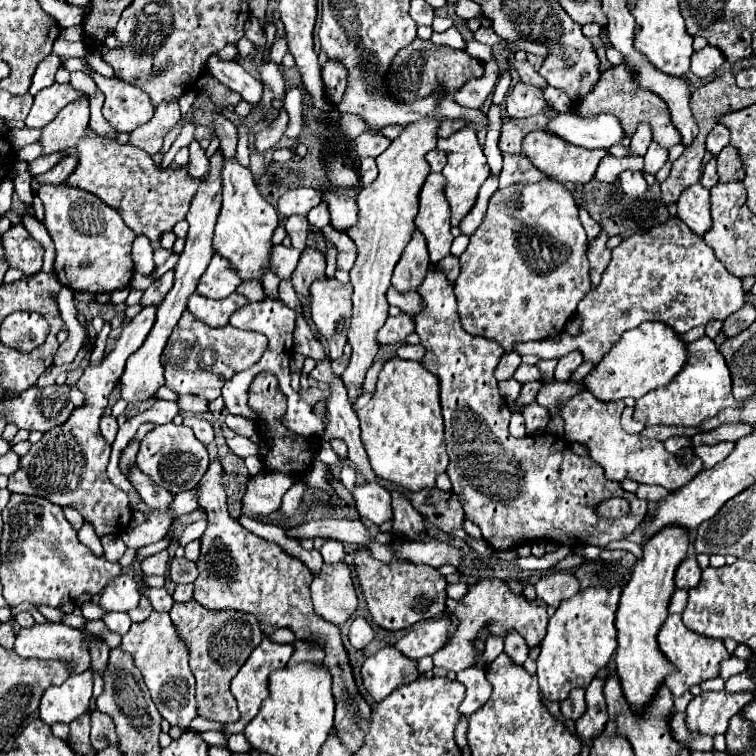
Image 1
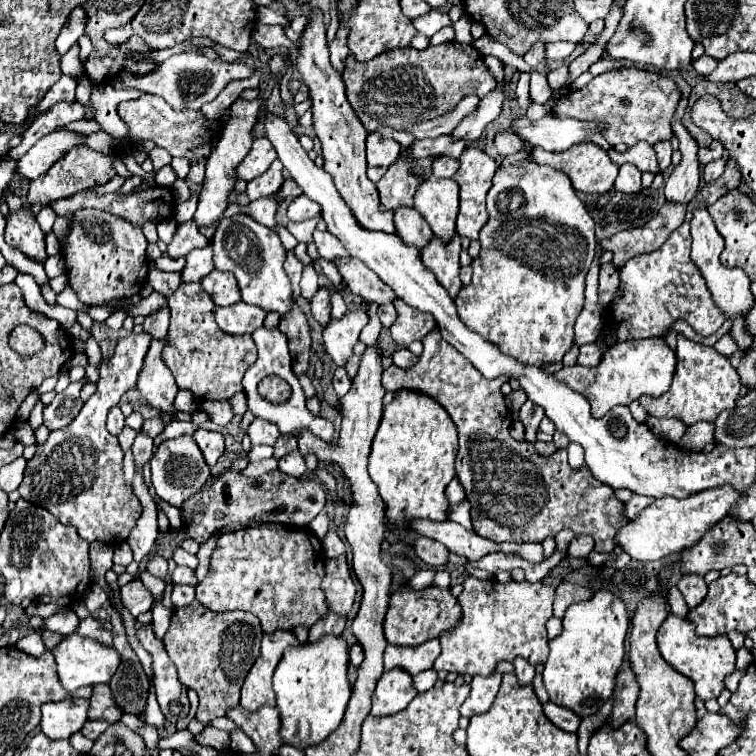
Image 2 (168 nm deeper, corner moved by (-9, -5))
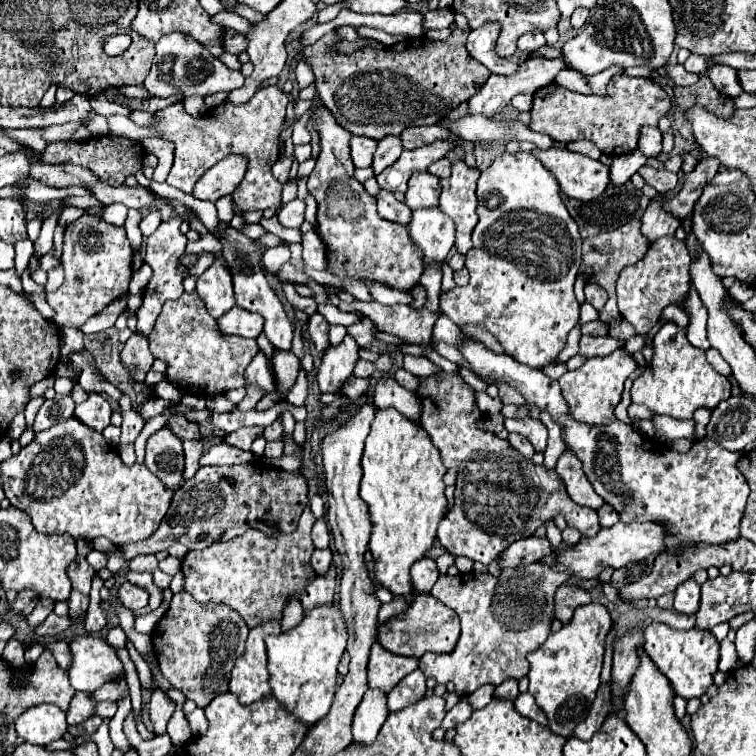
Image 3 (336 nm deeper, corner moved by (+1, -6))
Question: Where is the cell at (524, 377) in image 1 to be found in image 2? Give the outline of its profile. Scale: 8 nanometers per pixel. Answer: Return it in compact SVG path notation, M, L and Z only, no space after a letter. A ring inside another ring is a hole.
M663 337L651 339L637 339L637 341L623 341L623 345L613 345L605 353L605 359L595 369L587 369L581 365L563 367L555 373L557 381L563 381L567 387L581 393L591 403L591 413L595 417L603 417L609 409L617 405L629 405L631 401L647 395L647 397L661 397L669 391L671 379L675 375L677 355Z

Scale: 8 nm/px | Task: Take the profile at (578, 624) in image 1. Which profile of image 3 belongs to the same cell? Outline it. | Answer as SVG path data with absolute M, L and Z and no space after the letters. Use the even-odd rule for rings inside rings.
M603 604L579 606L573 620L559 632L549 634L547 642L535 652L527 654L529 660L529 692L535 696L537 706L547 716L547 728L559 736L571 736L575 726L585 720L595 692L601 684L601 664L605 652L605 636L611 628L611 616Z

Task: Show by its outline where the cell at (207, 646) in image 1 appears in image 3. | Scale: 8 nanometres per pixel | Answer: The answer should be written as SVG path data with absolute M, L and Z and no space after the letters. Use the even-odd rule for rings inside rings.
M179 592L179 594L173 594L171 608L159 620L157 630L153 630L151 636L153 636L153 652L155 652L155 658L159 662L159 668L161 668L161 674L165 676L165 680L169 680L169 684L173 688L181 690L187 698L191 698L199 708L205 708L217 694L227 692L229 670L233 668L237 654L241 654L241 650L245 650L247 634L249 634L247 624L233 608L229 608L225 604L213 604L213 602L201 604L201 602L193 600L189 592Z

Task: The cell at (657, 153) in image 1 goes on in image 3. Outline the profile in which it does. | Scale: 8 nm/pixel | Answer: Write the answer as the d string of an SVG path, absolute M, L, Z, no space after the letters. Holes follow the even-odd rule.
M641 126L641 132L639 132L639 148L649 158L655 158L661 152L661 130L657 126Z

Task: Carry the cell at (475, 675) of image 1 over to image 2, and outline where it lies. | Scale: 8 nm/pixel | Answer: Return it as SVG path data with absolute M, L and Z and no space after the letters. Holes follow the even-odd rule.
M493 673L489 677L475 675L471 681L471 695L461 705L461 715L473 717L479 713L487 713L487 709L493 705L495 697L497 697L499 683L501 683L501 673Z

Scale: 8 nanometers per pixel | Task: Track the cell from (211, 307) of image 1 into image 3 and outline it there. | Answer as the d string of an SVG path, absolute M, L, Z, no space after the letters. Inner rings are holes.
M235 306L225 316L221 316L217 322L219 322L219 330L223 334L257 338L263 332L263 322L265 320L263 320L261 314L253 314L253 312L247 312L247 310L241 310L239 306Z

